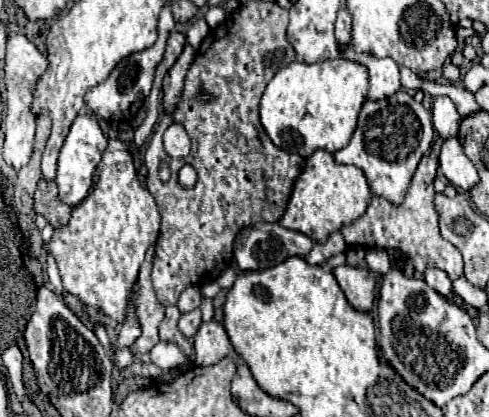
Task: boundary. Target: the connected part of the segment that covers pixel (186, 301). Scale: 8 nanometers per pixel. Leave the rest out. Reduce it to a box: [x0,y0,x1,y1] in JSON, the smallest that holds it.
[178,286,202,312]

